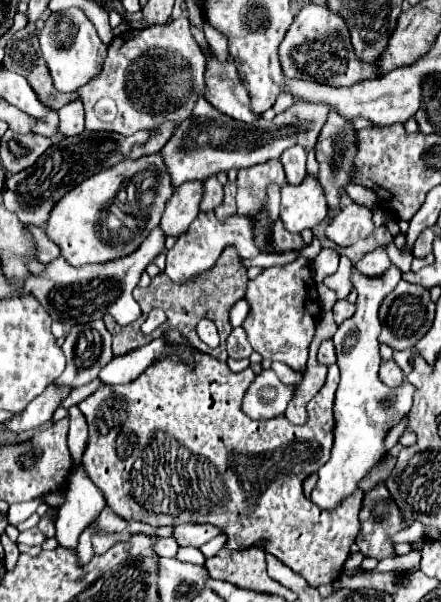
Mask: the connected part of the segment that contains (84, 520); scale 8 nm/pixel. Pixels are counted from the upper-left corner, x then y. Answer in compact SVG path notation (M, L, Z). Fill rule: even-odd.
M76 467L68 477L66 501L58 509L56 539L62 547L74 547L80 533L100 515L106 501L100 489L88 479L82 467Z

